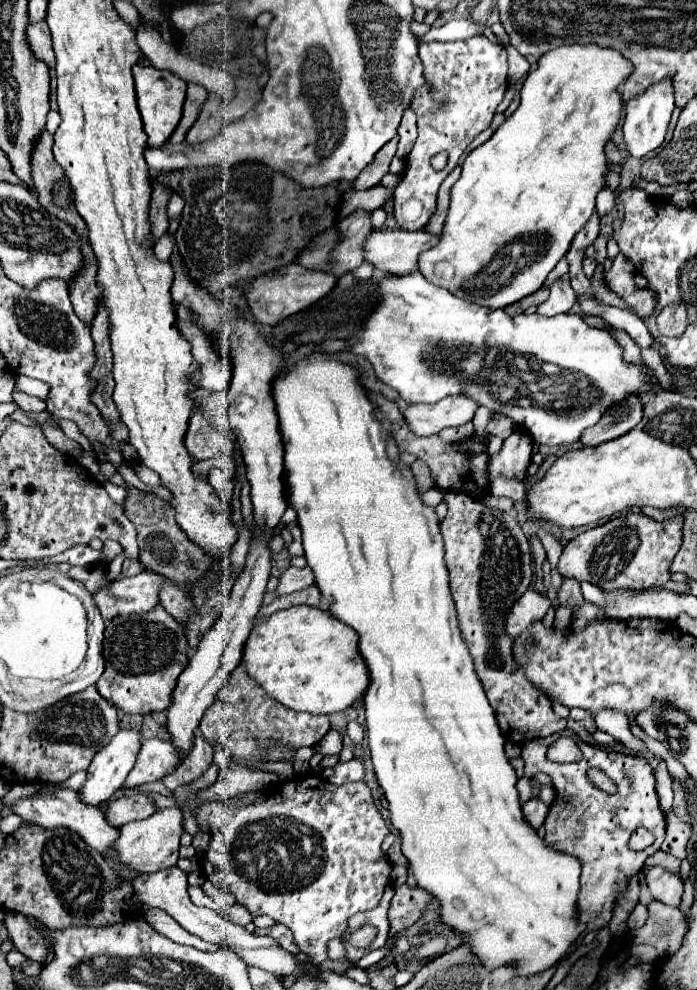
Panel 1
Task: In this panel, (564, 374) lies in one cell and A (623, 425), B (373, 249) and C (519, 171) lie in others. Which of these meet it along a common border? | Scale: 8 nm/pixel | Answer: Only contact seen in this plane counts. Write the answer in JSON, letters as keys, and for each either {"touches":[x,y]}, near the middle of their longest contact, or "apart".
{"A":{"touches":[611,407]},"B":{"touches":[399,274]},"C":{"touches":[455,294]}}

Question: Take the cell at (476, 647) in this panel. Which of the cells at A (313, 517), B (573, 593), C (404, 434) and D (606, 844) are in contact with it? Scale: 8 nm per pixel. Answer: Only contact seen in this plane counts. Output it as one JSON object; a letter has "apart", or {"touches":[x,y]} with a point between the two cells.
{"A":{"touches":[463,638]},"B":"apart","C":{"touches":[480,500]},"D":{"touches":[546,736]}}

